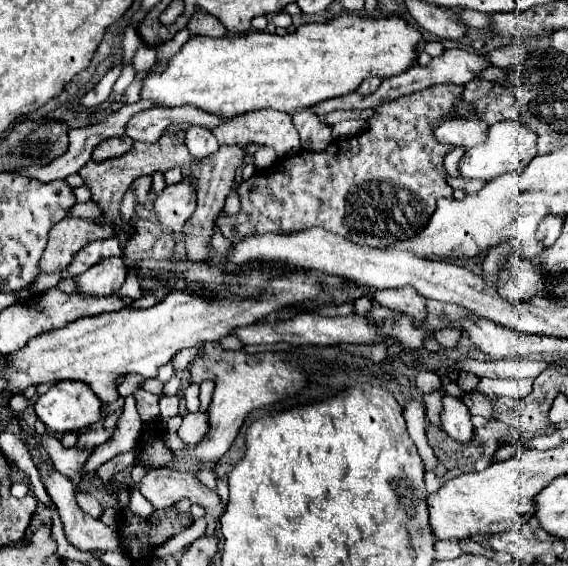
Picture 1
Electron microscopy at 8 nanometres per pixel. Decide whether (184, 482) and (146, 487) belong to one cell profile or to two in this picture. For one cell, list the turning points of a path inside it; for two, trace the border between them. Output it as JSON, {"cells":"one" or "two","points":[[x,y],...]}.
{"cells":"one","points":[[164,480]]}

